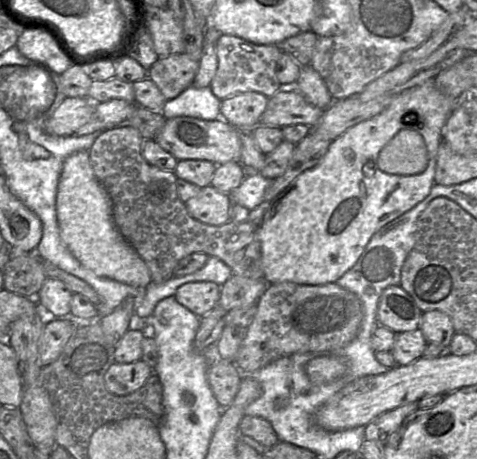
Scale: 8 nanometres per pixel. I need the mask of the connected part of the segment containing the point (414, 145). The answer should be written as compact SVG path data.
M414 129L400 130L383 147L378 166L397 175L415 175L427 167L427 149L423 137Z

